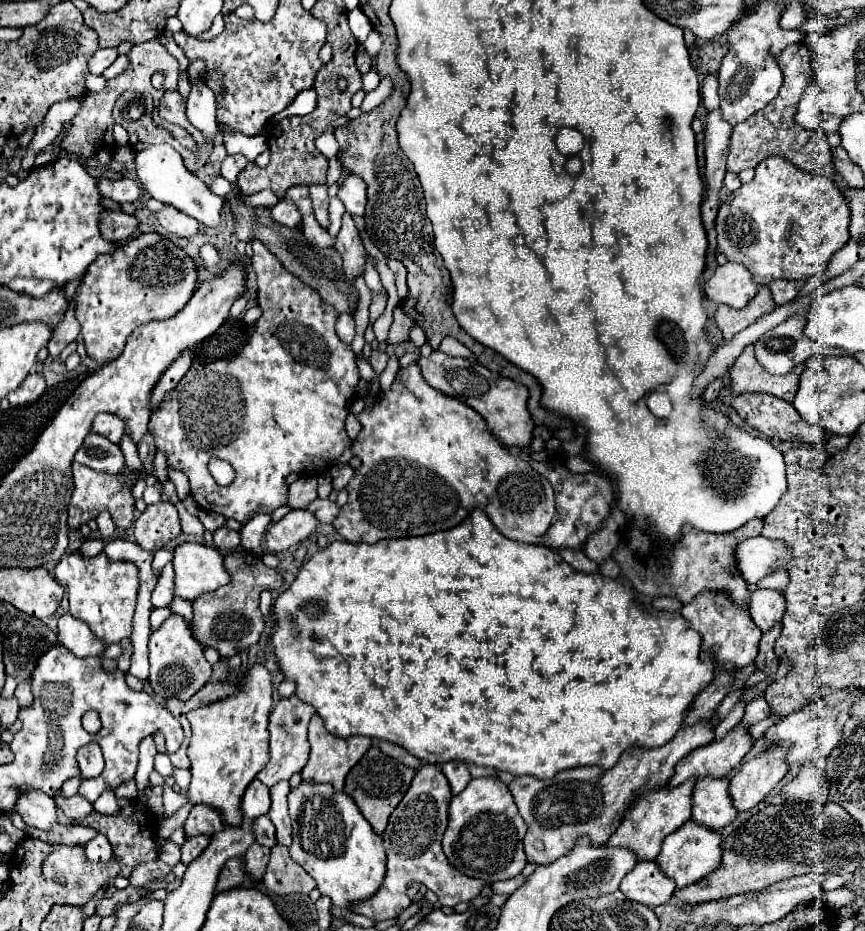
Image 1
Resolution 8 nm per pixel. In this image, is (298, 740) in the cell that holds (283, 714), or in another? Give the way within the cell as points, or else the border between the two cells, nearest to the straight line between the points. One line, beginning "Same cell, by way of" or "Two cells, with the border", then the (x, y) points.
Same cell, by way of (289, 727)

